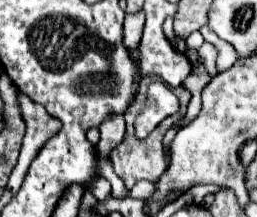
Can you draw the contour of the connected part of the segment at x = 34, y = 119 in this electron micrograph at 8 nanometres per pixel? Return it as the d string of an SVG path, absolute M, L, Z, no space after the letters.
M18 91L18 105L20 105L22 119L26 123L26 135L24 135L20 157L36 157L40 147L59 131L58 121L52 119L47 111L44 111L44 107L34 105L20 91Z

